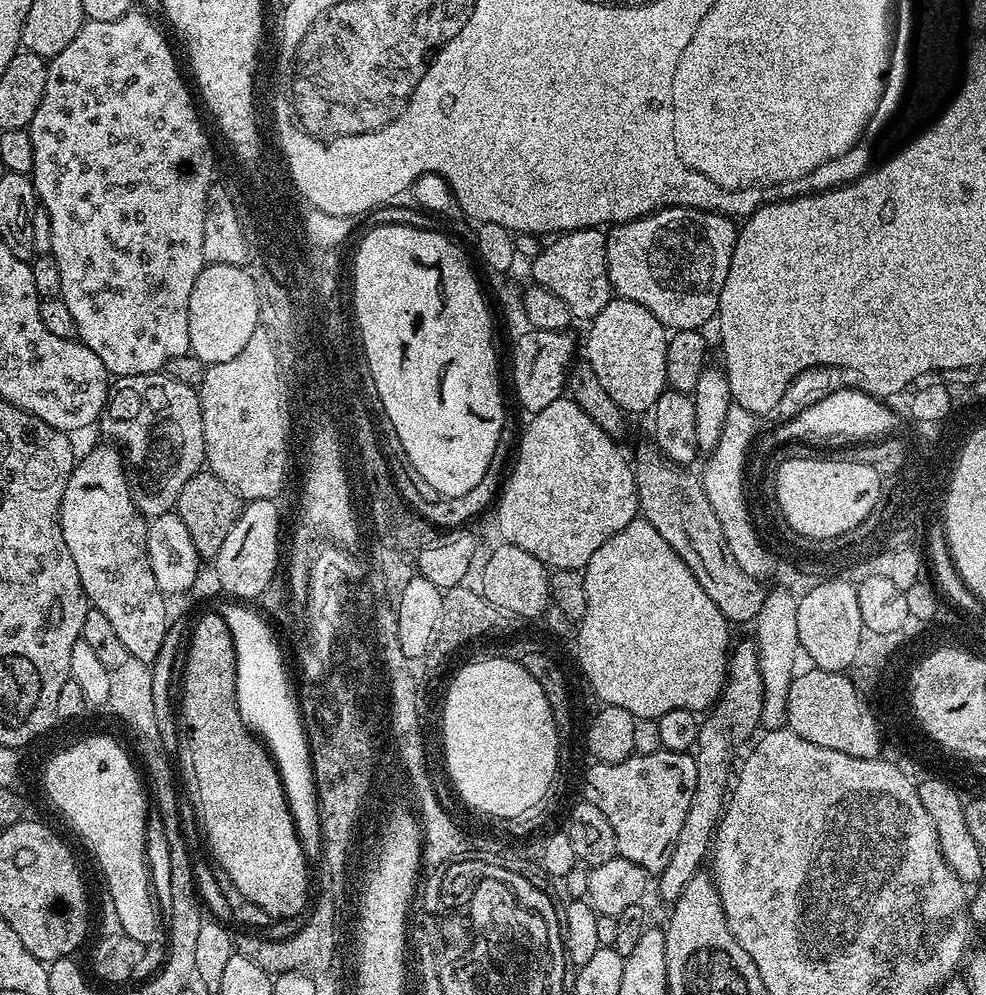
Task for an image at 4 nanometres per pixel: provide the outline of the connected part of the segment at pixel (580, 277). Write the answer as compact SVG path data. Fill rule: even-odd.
M579 228L549 239L530 260L535 287L550 290L550 294L562 298L577 321L592 321L614 299L606 266L607 241L607 235L598 228Z

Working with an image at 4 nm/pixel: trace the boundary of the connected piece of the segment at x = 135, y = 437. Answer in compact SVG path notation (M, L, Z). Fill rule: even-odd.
M163 371L115 377L102 413L103 424L106 435L120 440L116 442L132 471L130 487L137 510L145 518L173 511L182 486L206 464L199 391L174 382Z

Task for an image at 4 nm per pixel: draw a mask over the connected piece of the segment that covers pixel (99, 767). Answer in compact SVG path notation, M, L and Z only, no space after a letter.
M88 736L61 752L56 752L44 764L44 792L52 799L52 804L72 823L74 831L80 835L82 843L88 847L90 855L96 859L100 872L104 875L103 887L114 898L114 911L126 934L134 942L151 946L156 935L162 932L162 912L156 909L156 896L152 893L154 880L142 874L142 849L144 848L144 816L150 811L148 796L144 793L145 781L136 773L128 752L112 736Z

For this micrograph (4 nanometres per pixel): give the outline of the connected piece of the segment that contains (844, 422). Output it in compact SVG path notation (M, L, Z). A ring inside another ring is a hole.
M859 387L840 388L837 392L832 392L829 396L824 396L821 400L806 405L797 416L792 416L785 424L770 429L765 436L763 433L751 449L746 469L747 479L754 480L754 482L762 480L767 458L778 444L789 444L798 440L805 444L817 445L825 450L846 448L864 442L868 435L892 428L895 420L890 412L889 405L883 399L870 396Z

